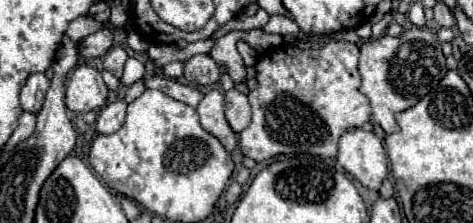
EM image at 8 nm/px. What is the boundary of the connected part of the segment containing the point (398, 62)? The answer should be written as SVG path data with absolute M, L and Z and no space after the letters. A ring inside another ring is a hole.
M411 27L399 37L383 35L377 41L371 41L371 39L361 41L353 29L347 29L345 33L329 33L329 37L359 43L359 51L361 51L359 73L363 81L359 91L369 97L373 121L381 125L387 135L399 129L395 115L419 103L433 87L439 85L439 81L447 73L441 43L437 41L435 33L431 33L425 27Z

